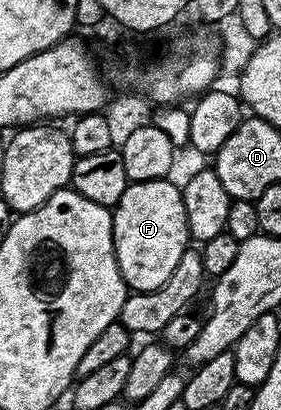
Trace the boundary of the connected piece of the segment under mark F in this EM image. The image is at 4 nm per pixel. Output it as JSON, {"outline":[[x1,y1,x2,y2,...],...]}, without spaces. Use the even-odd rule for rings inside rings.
{"outline":[[172,179,148,180,130,183,123,198,112,209,113,245,117,265,126,285,135,292,150,292,167,278,171,270,179,266,185,249,190,247,191,237,187,226,187,210,183,206,181,188,172,184]]}

